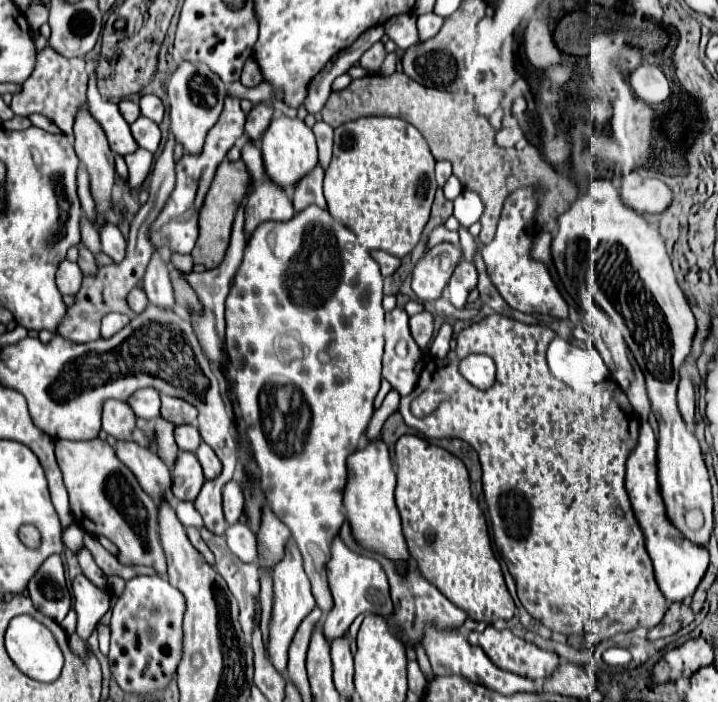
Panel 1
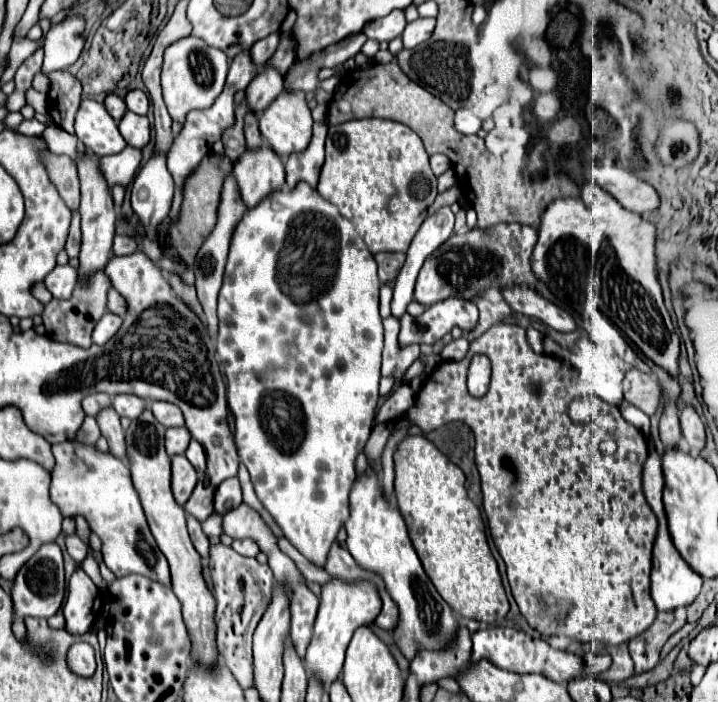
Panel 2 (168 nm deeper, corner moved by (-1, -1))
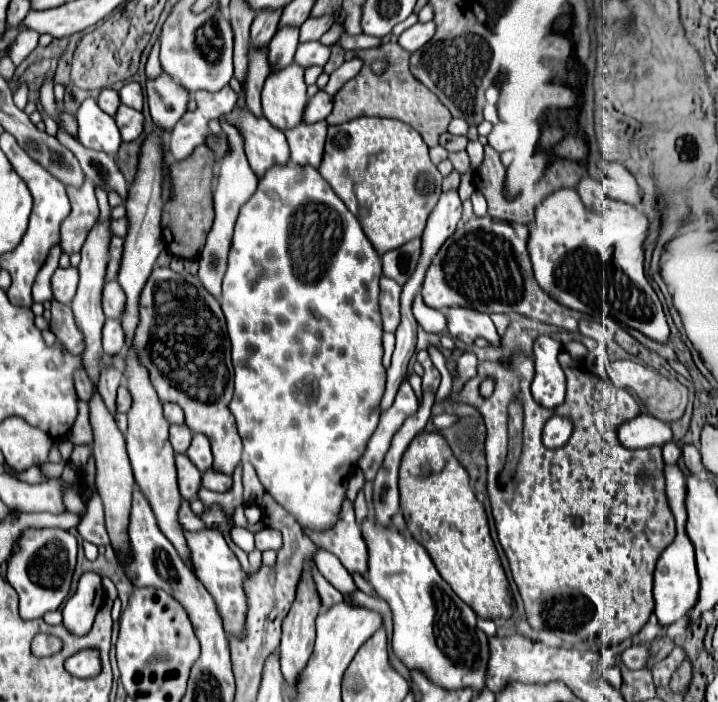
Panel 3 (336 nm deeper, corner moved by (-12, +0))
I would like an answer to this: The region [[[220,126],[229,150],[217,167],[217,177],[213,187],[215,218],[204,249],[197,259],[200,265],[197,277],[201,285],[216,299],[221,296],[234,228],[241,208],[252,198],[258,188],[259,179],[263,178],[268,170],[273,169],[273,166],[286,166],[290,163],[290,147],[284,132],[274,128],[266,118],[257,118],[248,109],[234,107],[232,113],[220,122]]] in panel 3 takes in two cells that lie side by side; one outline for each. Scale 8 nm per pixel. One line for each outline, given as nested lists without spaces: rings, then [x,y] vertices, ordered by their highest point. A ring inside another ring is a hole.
[[[234,107],[224,120],[239,126],[249,166],[257,178],[263,178],[273,166],[290,163],[290,147],[284,132],[274,128],[266,118],[257,118],[248,109]]]
[[[225,120],[220,122],[220,126],[223,136],[226,137],[229,150],[219,161],[219,167],[217,167],[217,177],[213,187],[215,218],[204,249],[202,249],[202,253],[199,253],[199,259],[197,259],[200,265],[197,277],[200,279],[201,285],[216,299],[221,296],[224,275],[228,269],[228,256],[237,218],[241,208],[256,192],[259,181],[259,178],[256,177],[249,166],[245,152],[244,136],[240,133],[239,126],[232,124],[232,121]]]

